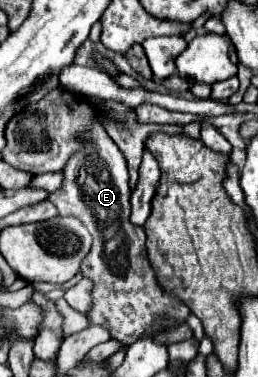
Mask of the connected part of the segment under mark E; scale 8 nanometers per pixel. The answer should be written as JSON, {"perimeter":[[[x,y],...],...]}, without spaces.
{"perimeter":[[[96,124],[92,134],[90,134],[90,146],[86,146],[86,150],[82,154],[76,154],[70,158],[70,162],[64,168],[64,186],[60,190],[56,190],[54,194],[50,194],[50,202],[58,208],[60,216],[74,216],[78,218],[92,234],[94,242],[90,248],[90,254],[86,254],[86,258],[82,260],[80,272],[82,276],[88,276],[94,282],[94,290],[92,290],[92,306],[86,312],[86,318],[90,320],[90,324],[98,324],[110,330],[110,336],[126,346],[130,346],[144,330],[146,326],[152,322],[152,318],[156,314],[168,314],[172,318],[176,318],[180,324],[184,324],[186,316],[190,314],[188,306],[184,302],[180,302],[180,298],[176,298],[174,294],[166,292],[160,282],[158,276],[154,272],[154,268],[148,264],[148,256],[146,256],[146,234],[142,226],[134,226],[130,222],[130,188],[128,188],[128,170],[126,170],[126,160],[120,152],[120,148],[116,146],[116,142],[106,134],[106,130]]]}

